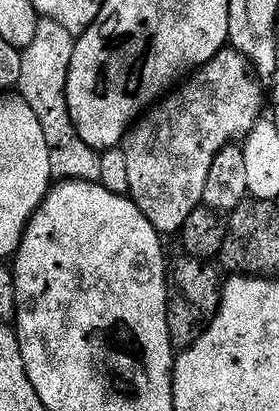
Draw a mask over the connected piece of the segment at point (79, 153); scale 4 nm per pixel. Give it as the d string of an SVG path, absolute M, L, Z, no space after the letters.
M41 19L34 34L34 42L21 51L22 78L18 95L38 114L42 122L42 134L46 134L46 146L50 150L50 170L57 181L95 180L102 178L102 155L97 149L86 146L78 138L78 130L70 118L70 106L66 102L66 82L70 74L70 58L74 58L76 40L58 22Z

